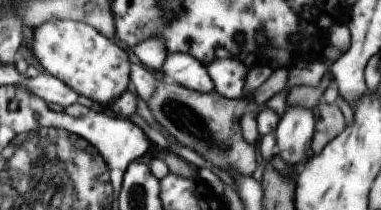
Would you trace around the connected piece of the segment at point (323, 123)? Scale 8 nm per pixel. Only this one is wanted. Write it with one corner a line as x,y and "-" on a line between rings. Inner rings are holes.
321,98
311,108
315,120
315,132
310,142
310,149
316,155
332,138
335,138
345,128
345,120
336,102
327,104

